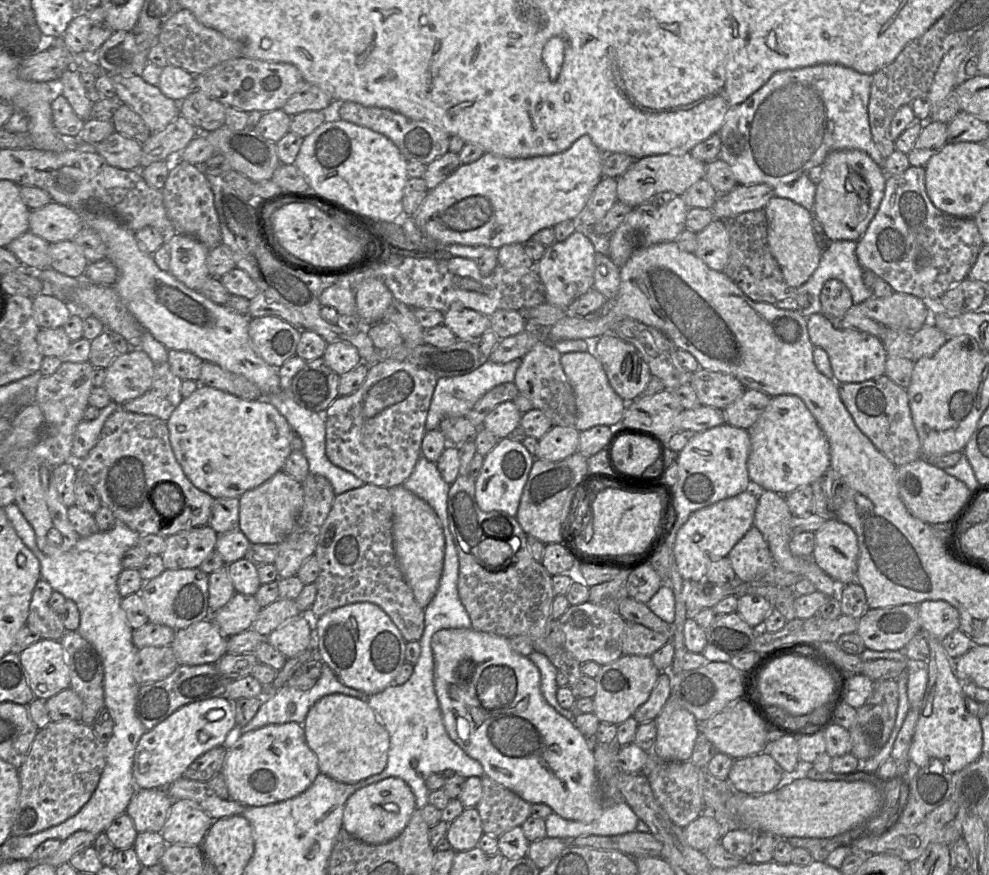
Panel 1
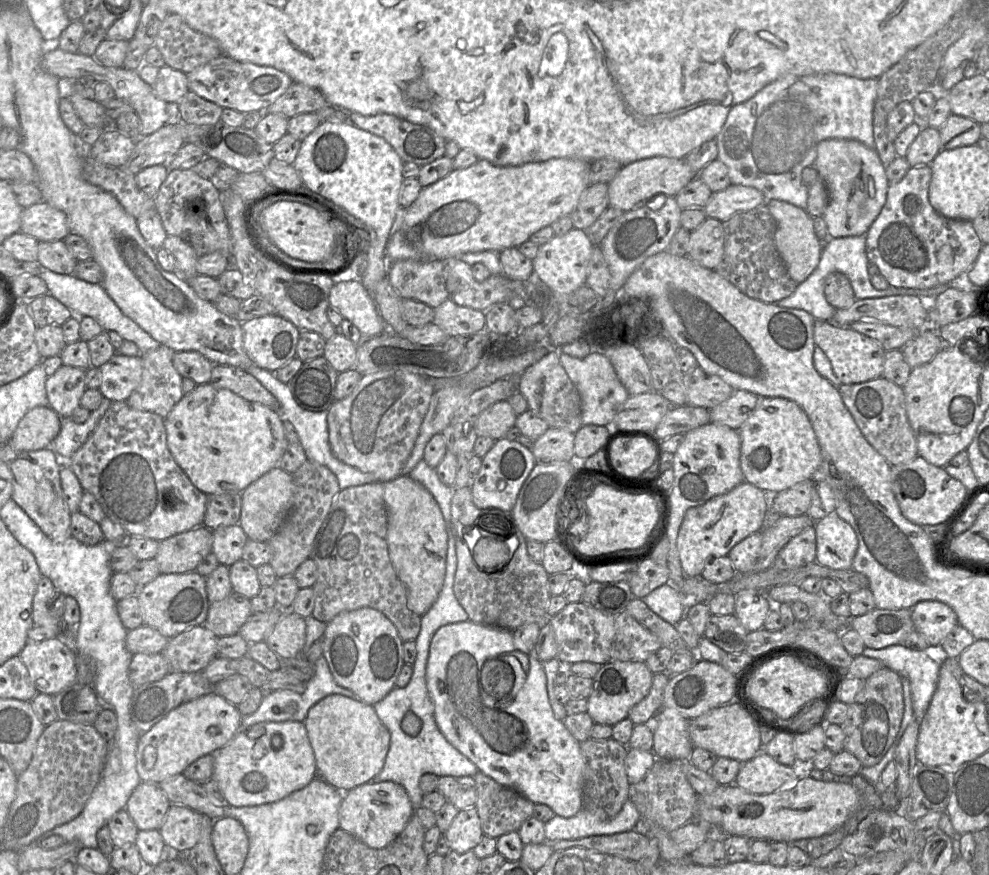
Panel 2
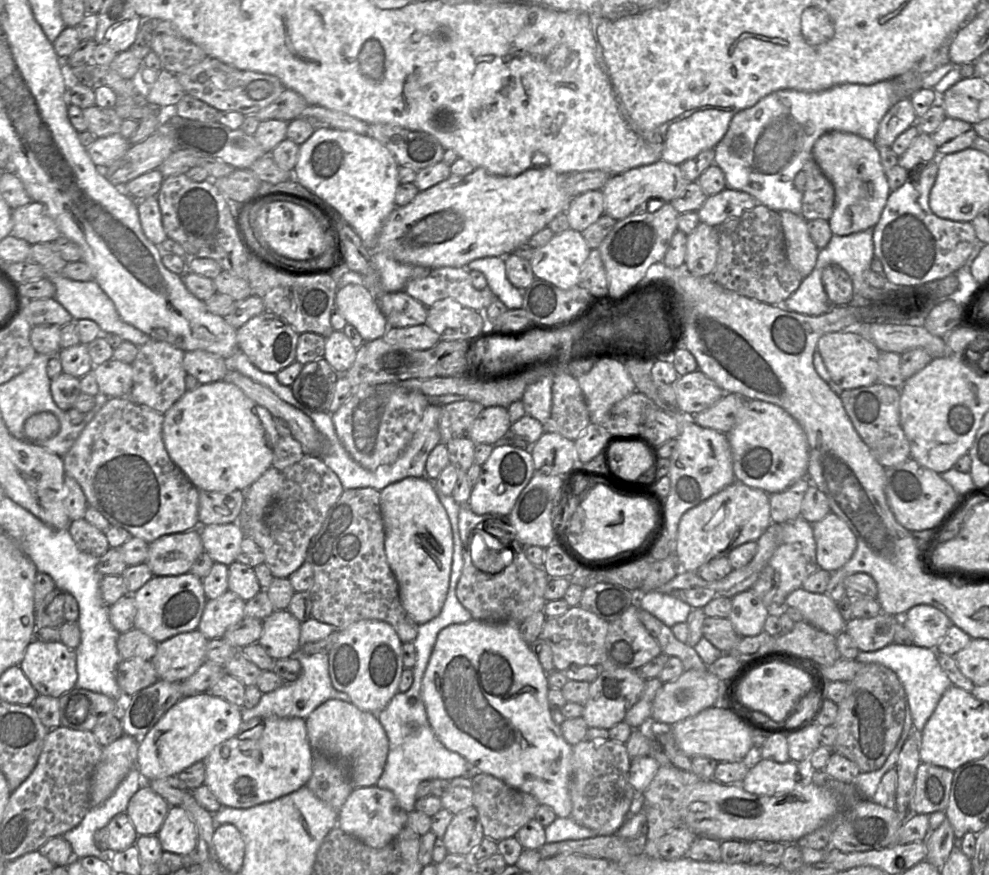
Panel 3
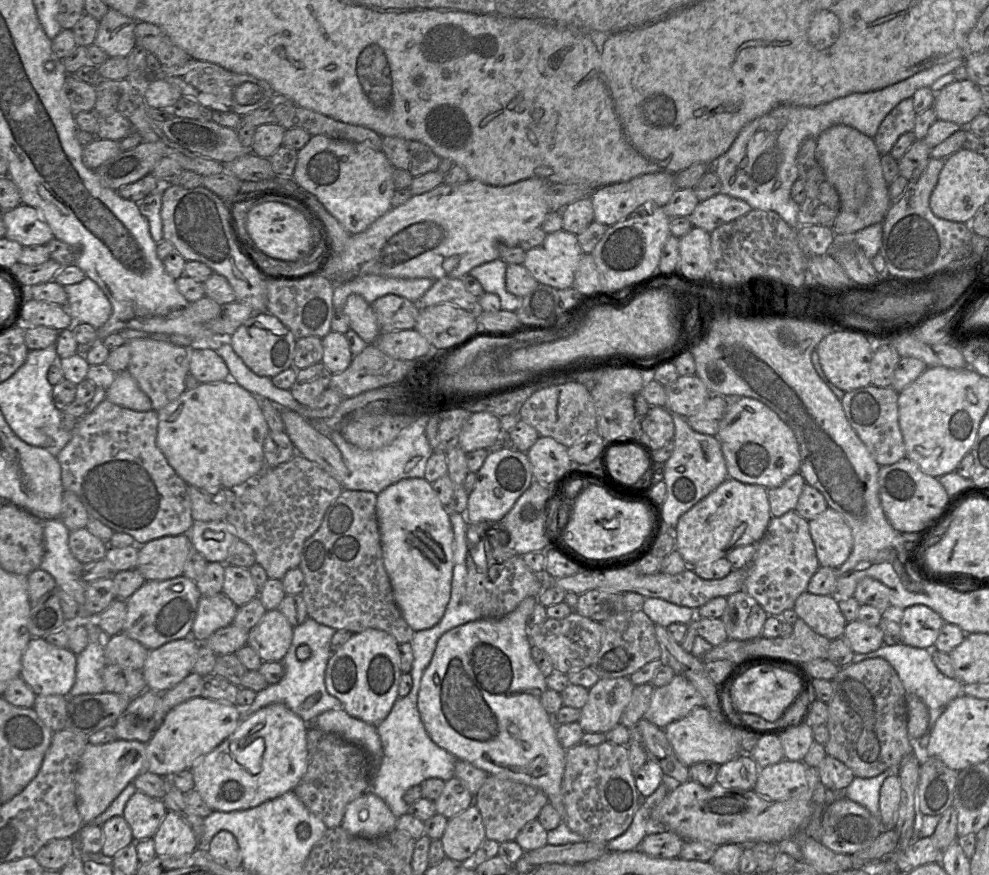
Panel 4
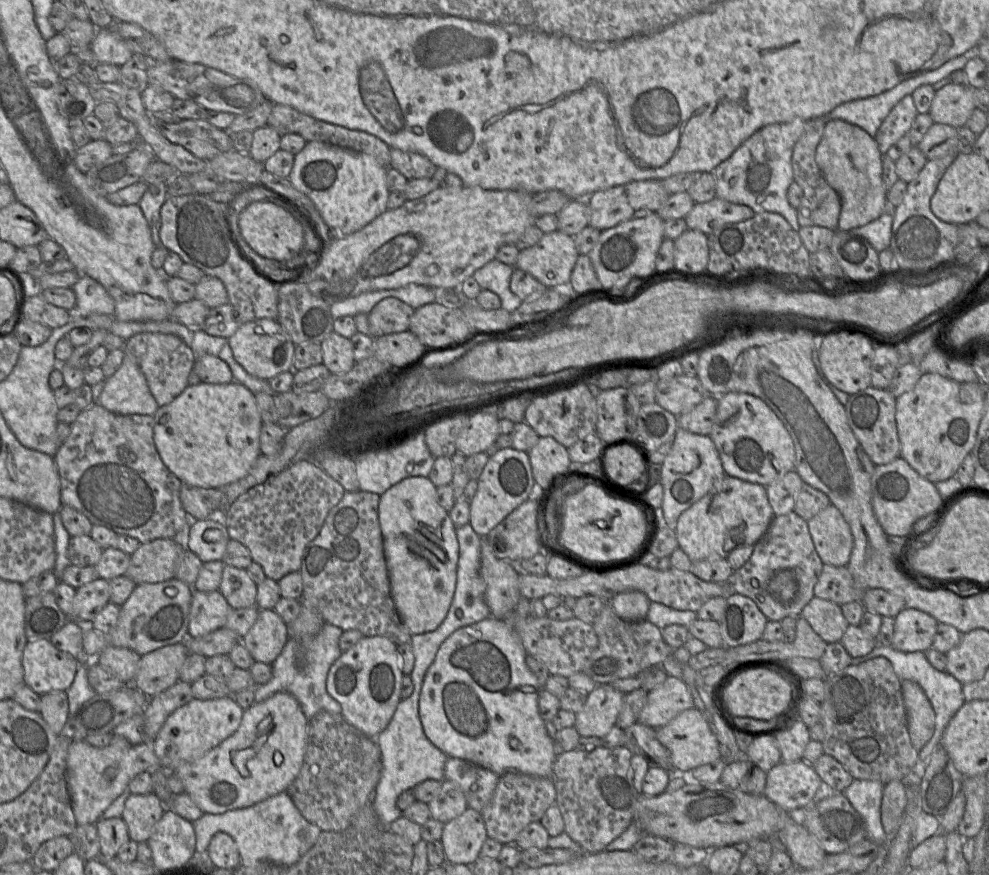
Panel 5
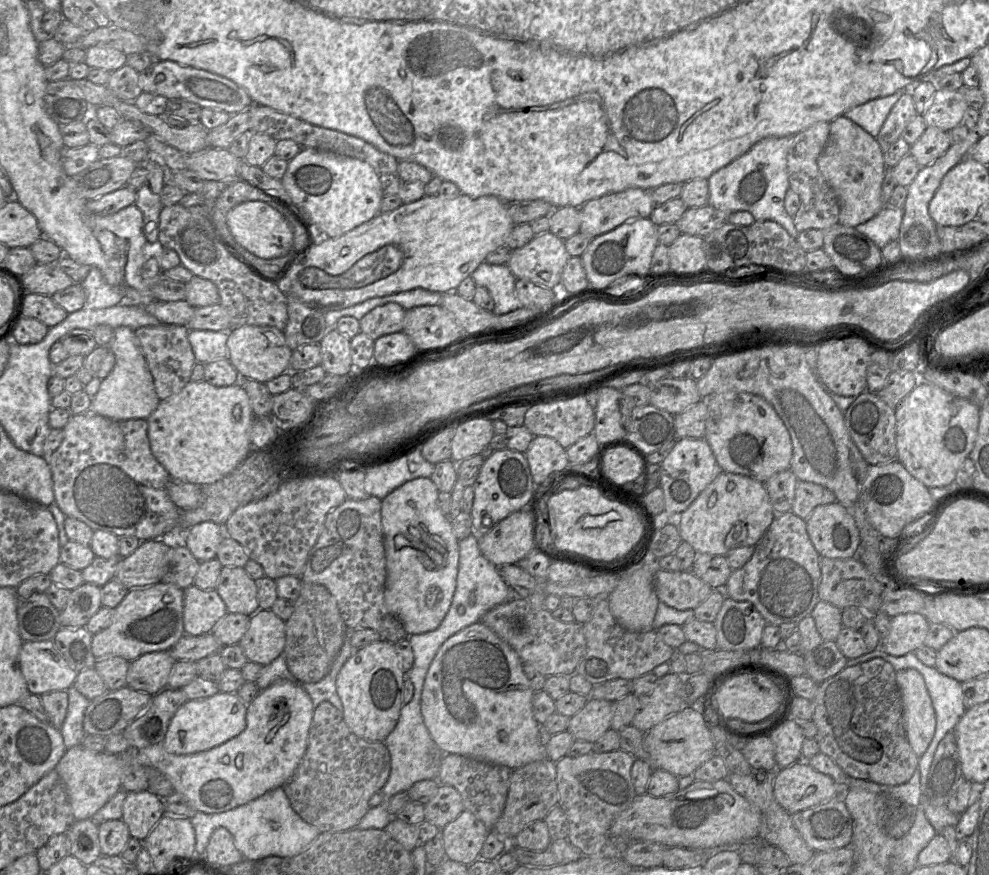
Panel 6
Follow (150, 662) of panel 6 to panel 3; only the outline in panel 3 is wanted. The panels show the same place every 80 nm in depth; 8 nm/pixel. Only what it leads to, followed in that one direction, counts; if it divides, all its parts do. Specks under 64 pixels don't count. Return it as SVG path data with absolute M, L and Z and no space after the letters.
M196 629L158 643L151 661L159 679L182 682L192 676L206 662L208 641Z

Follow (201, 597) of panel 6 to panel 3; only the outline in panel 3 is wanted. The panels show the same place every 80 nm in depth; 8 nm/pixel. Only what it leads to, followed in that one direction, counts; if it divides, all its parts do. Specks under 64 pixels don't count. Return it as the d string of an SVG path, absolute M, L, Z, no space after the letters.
M231 591L215 599L207 599L198 630L210 641L223 638L226 630L244 617L246 601Z

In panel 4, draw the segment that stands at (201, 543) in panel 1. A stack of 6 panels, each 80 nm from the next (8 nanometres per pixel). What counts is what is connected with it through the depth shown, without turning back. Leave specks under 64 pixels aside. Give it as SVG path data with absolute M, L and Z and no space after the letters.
M188 534L151 540L139 547L136 569L146 581L183 576L184 564L192 549Z

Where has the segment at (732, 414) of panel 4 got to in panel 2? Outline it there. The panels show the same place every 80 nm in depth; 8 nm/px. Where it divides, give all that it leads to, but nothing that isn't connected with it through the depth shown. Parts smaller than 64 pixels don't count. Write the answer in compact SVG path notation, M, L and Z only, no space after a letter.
M760 397L755 409L737 430L741 440L740 467L744 481L777 494L810 480L821 463L820 446L805 411L794 401Z

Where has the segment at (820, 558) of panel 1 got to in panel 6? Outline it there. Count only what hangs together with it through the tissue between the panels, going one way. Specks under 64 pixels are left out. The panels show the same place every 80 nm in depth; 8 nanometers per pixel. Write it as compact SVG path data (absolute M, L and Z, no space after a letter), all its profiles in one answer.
M838 502L818 505L808 516L806 529L821 557L848 559L860 550L860 530L853 516Z

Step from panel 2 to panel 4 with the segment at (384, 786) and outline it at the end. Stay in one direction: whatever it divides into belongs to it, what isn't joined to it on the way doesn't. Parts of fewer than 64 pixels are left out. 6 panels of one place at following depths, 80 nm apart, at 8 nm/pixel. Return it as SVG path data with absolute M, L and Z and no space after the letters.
M369 790L346 806L340 827L352 835L371 838L395 830L397 819L387 804Z

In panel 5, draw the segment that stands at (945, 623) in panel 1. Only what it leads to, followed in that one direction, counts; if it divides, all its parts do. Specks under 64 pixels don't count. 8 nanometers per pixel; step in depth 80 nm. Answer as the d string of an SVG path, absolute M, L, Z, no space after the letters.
M905 608L894 617L891 646L901 652L927 651L932 647L938 621L914 608Z

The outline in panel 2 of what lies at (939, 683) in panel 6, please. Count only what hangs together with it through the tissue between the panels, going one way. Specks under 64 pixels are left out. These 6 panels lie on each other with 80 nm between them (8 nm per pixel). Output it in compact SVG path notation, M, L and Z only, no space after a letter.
M901 644L891 645L882 649L865 647L861 655L879 660L883 664L883 667L887 667L897 672L901 677L906 677L909 680L914 716L917 721L921 721L936 690L941 666L941 658L939 655L935 651L912 650Z

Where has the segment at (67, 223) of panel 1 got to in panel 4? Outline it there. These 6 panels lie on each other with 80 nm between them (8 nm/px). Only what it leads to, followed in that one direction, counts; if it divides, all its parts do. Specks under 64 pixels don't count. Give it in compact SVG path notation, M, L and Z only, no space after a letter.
M21 203L3 212L5 237L18 242L23 247L46 245L54 234L39 212L32 206Z

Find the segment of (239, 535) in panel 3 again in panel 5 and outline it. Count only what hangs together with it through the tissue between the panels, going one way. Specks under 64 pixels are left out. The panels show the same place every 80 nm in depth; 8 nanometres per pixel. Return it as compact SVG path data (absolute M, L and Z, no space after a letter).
M220 517L191 520L187 526L187 549L205 563L222 560L230 537Z

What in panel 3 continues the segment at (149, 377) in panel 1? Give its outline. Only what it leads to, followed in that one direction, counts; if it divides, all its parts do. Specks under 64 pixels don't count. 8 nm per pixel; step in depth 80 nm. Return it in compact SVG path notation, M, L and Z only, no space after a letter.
M109 359L92 369L99 392L108 397L128 396L133 386L133 370L129 363Z

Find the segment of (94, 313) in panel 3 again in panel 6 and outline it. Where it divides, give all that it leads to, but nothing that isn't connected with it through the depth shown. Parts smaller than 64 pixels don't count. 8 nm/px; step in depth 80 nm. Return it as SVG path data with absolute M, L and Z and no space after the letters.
M91 268L80 284L85 293L85 303L82 308L101 309L125 301L123 292L108 284L98 268Z

